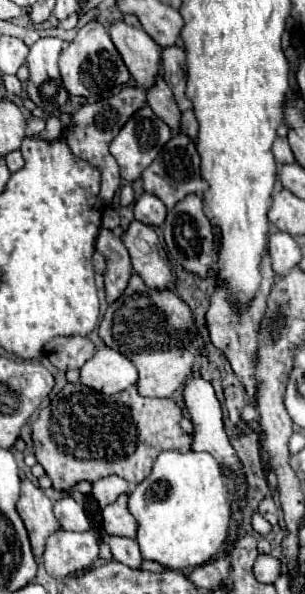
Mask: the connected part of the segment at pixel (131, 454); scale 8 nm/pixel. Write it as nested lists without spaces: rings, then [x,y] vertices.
[[[67,383],[51,403],[39,411],[39,417],[33,423],[33,451],[57,491],[65,491],[79,481],[93,481],[107,475],[119,475],[129,485],[137,485],[151,473],[155,457],[161,451],[187,453],[191,449],[189,435],[179,427],[181,417],[183,413],[175,401],[141,397],[135,385],[115,395],[103,395],[81,383]]]

